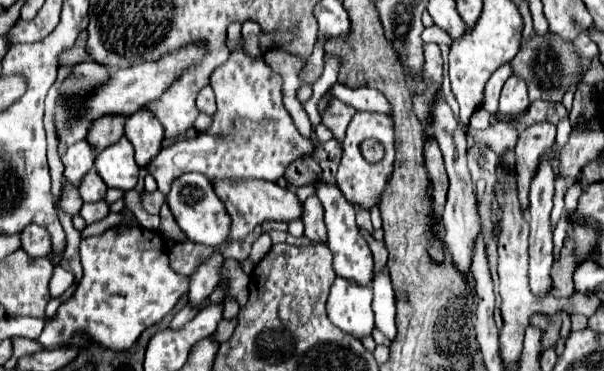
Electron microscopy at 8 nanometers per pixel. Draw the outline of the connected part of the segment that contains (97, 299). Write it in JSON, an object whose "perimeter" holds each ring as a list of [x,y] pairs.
{"perimeter":[[[107,230],[101,236],[91,236],[81,240],[81,264],[83,264],[83,278],[77,286],[75,294],[63,302],[55,314],[45,322],[45,330],[39,336],[39,342],[53,350],[61,346],[69,346],[69,338],[77,330],[85,330],[89,338],[99,342],[101,346],[111,346],[111,350],[127,350],[131,344],[141,336],[141,332],[151,326],[153,322],[161,320],[173,306],[177,304],[179,296],[189,290],[189,278],[179,276],[169,268],[167,246],[159,232],[155,230]]]}

